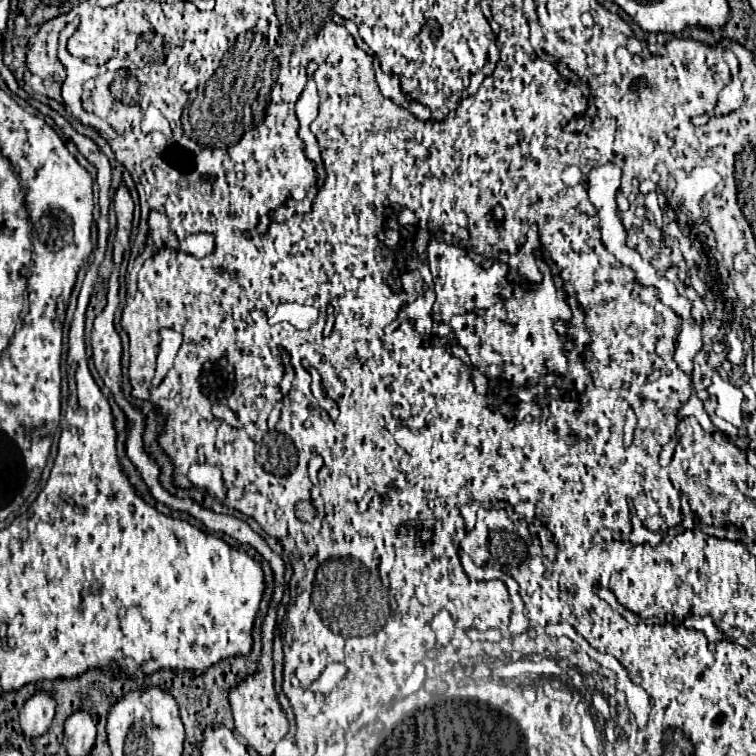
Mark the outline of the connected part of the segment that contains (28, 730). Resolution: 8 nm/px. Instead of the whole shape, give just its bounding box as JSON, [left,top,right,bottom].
[20,692,56,738]

